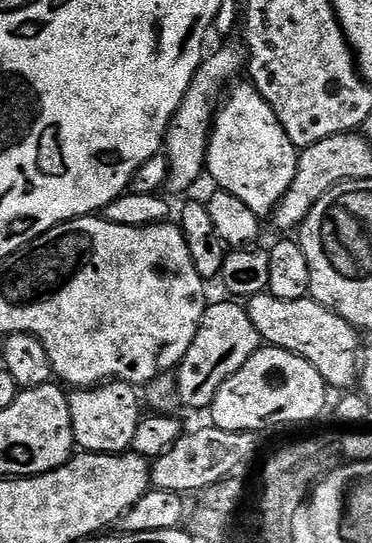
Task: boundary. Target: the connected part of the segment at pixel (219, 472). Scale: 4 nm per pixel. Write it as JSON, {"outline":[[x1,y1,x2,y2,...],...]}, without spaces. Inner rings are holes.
{"outline":[[206,425,191,433,186,432,150,466,150,484,158,491,199,493,217,481,232,478,241,473,257,455,260,436,252,431,227,431]]}

